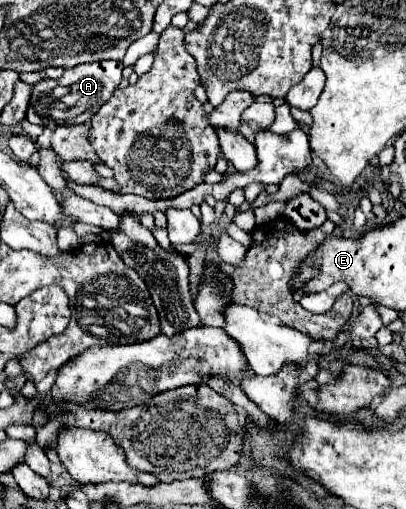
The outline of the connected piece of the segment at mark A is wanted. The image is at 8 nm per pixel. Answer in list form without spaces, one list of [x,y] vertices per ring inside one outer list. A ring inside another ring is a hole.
[[[102,61],[102,63],[86,63],[72,69],[66,69],[60,79],[40,79],[32,85],[32,99],[30,109],[26,111],[26,119],[36,125],[74,125],[74,123],[88,123],[94,111],[102,103],[106,103],[112,91],[122,81],[122,61]],[[56,87],[68,87],[68,93],[62,97],[54,97],[52,91]]]

